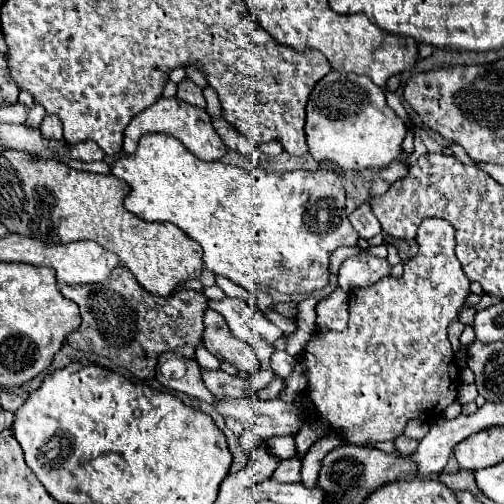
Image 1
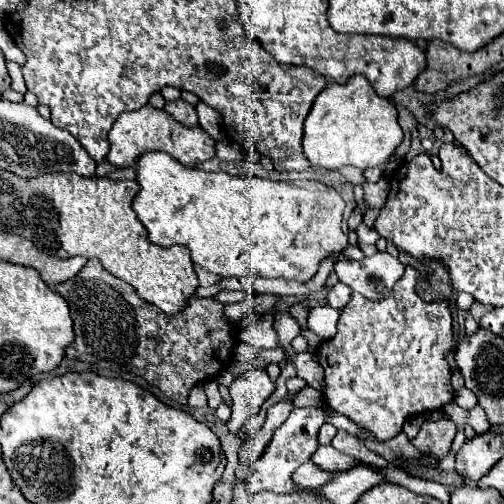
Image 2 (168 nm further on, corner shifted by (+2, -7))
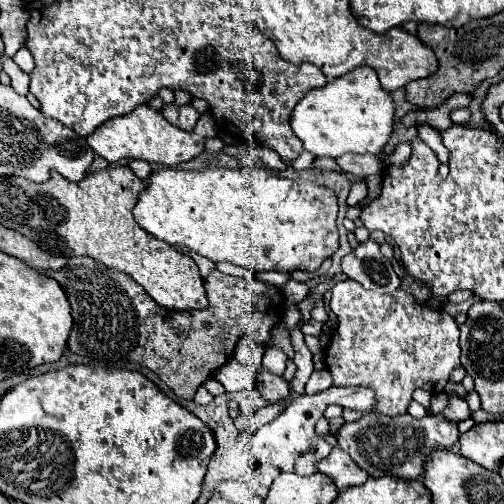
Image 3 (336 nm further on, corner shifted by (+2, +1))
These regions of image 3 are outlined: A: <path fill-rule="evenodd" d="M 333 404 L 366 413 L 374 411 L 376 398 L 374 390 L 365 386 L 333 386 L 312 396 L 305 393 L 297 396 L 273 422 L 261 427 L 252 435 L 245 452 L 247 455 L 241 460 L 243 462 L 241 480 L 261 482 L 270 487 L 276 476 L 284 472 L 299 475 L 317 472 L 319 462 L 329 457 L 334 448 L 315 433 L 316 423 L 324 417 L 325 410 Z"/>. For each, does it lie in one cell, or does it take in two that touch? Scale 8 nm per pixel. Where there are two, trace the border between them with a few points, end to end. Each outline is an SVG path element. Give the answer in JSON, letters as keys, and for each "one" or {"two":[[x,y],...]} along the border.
{"A":"one"}

